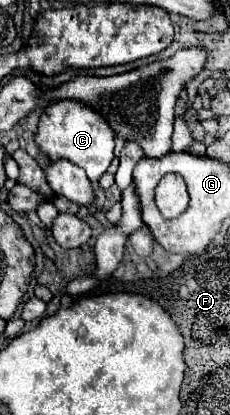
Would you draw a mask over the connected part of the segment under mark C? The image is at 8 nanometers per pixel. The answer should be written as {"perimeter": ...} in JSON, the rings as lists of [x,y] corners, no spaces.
{"perimeter":[[[56,100],[40,116],[40,126],[36,142],[48,154],[48,158],[66,158],[76,166],[82,166],[86,176],[96,182],[110,166],[114,158],[114,130],[106,124],[106,118],[94,108],[82,104],[80,100]]]}

